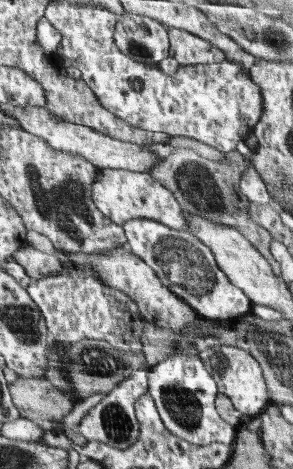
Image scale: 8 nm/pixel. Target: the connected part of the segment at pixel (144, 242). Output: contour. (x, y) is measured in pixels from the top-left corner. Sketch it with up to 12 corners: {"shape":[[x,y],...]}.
{"shape":[[144,217],[130,250],[201,317],[253,312],[213,250],[190,230]]}

